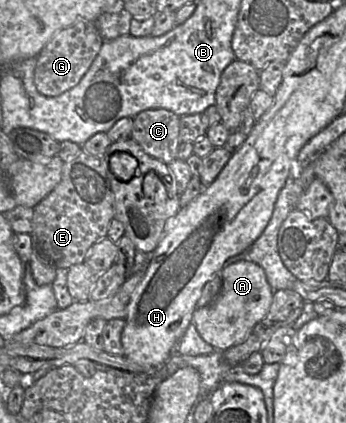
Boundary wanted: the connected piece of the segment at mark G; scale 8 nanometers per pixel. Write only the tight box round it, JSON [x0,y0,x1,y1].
[34,20,104,97]

